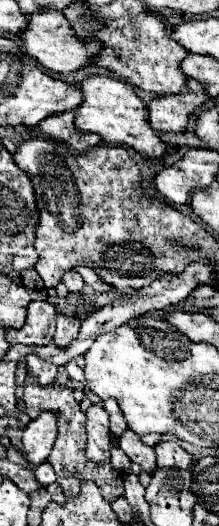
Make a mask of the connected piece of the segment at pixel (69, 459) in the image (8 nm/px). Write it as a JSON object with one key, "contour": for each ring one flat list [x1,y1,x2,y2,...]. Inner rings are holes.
{"contour":[[33,376,25,378,25,386,23,386,23,400,25,400,26,414,31,420,37,418,43,410,51,410,59,416,59,434,57,434,57,442,51,450,51,466,55,468,57,474,57,482,63,488,65,496,75,496,77,494,77,480,93,480,99,484,103,496,113,502,115,498,121,496,121,488,123,488,123,480,121,474,109,464,95,464,85,460,85,414,79,408,79,402,73,398,73,390,69,390,67,386,59,386,57,382,41,388,37,384,37,380]]}

